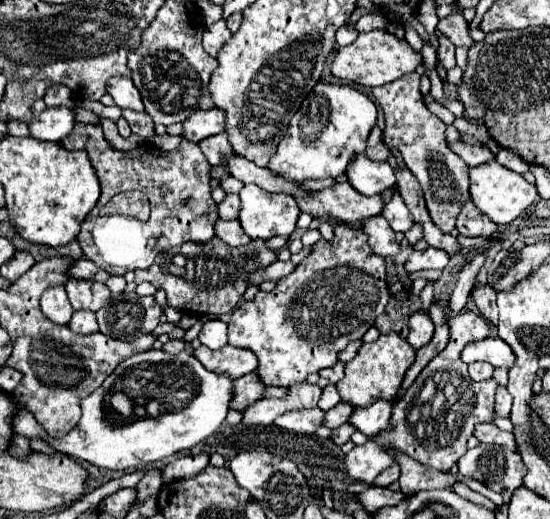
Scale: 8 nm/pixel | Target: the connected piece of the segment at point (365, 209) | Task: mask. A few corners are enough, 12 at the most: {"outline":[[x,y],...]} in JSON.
{"outline":[[349,182],[295,198],[311,216],[345,224],[379,216],[381,196],[363,196]]}

